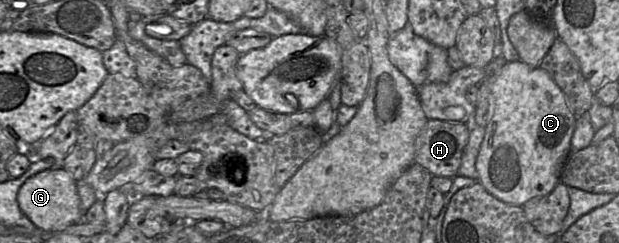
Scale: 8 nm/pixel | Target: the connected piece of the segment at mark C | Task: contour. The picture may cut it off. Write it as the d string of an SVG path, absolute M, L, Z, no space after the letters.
M521 60L506 62L493 77L492 95L493 115L485 126L485 135L476 160L478 181L499 200L522 206L532 198L547 195L560 181L562 168L571 153L577 116L548 72Z

